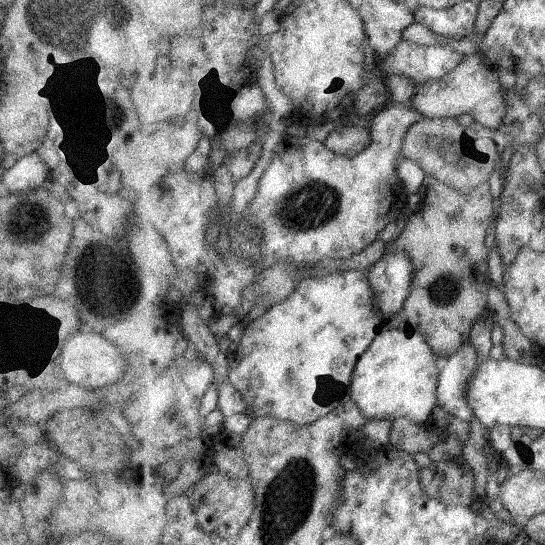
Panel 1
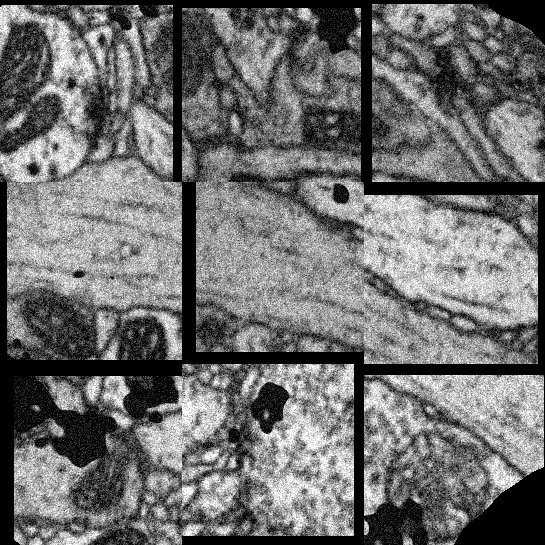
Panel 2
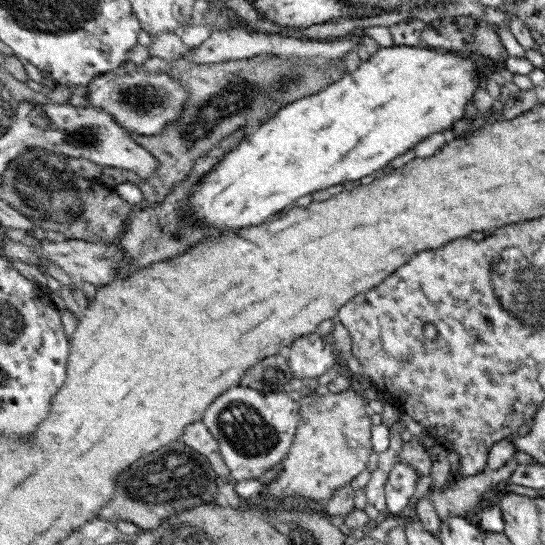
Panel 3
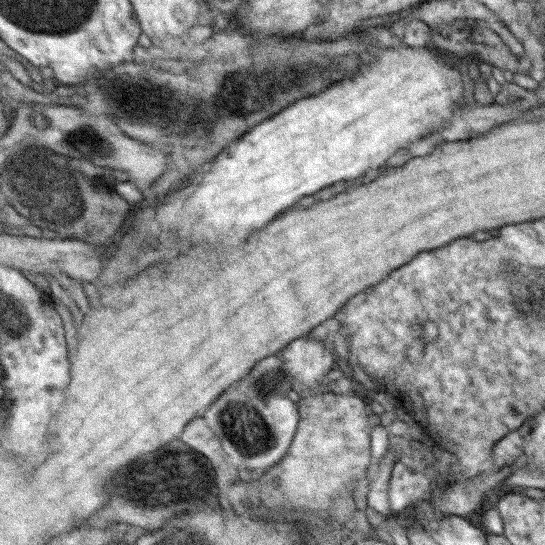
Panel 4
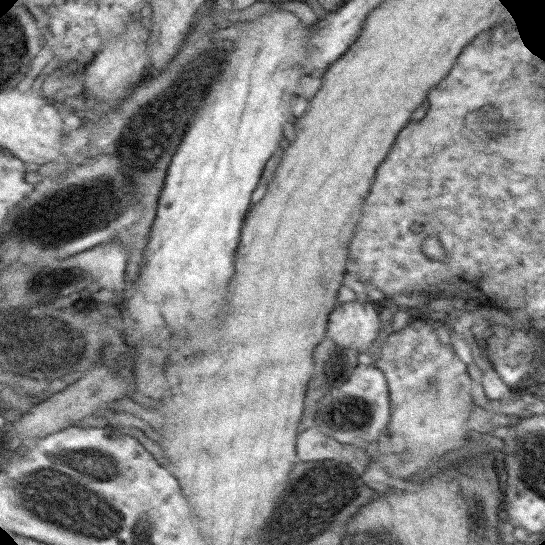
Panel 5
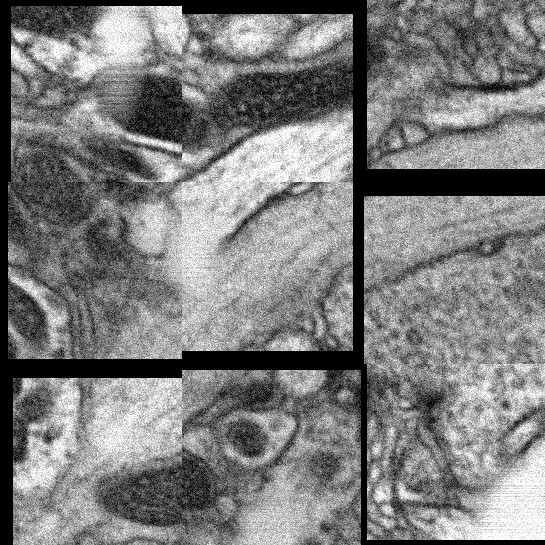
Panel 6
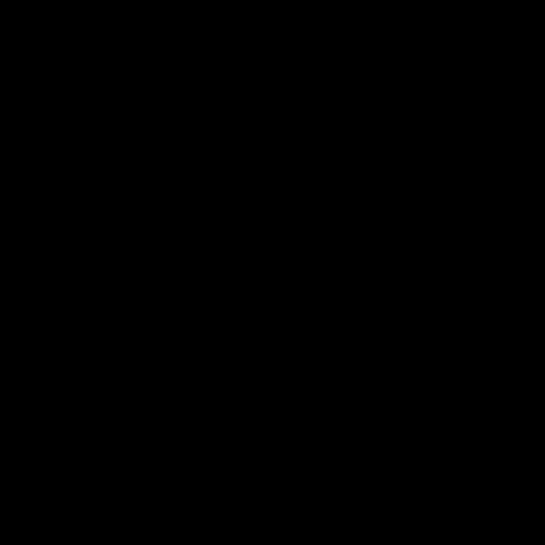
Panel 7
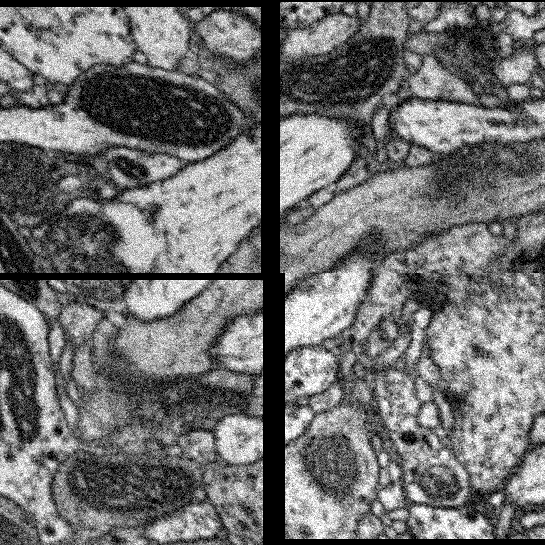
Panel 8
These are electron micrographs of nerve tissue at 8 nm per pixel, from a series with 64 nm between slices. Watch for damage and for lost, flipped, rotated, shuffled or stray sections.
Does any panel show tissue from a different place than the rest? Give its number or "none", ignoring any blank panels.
1

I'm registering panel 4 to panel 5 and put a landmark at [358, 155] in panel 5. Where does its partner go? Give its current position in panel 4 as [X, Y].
[412, 231]

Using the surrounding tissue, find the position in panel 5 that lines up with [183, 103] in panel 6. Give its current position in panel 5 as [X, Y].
[99, 175]

